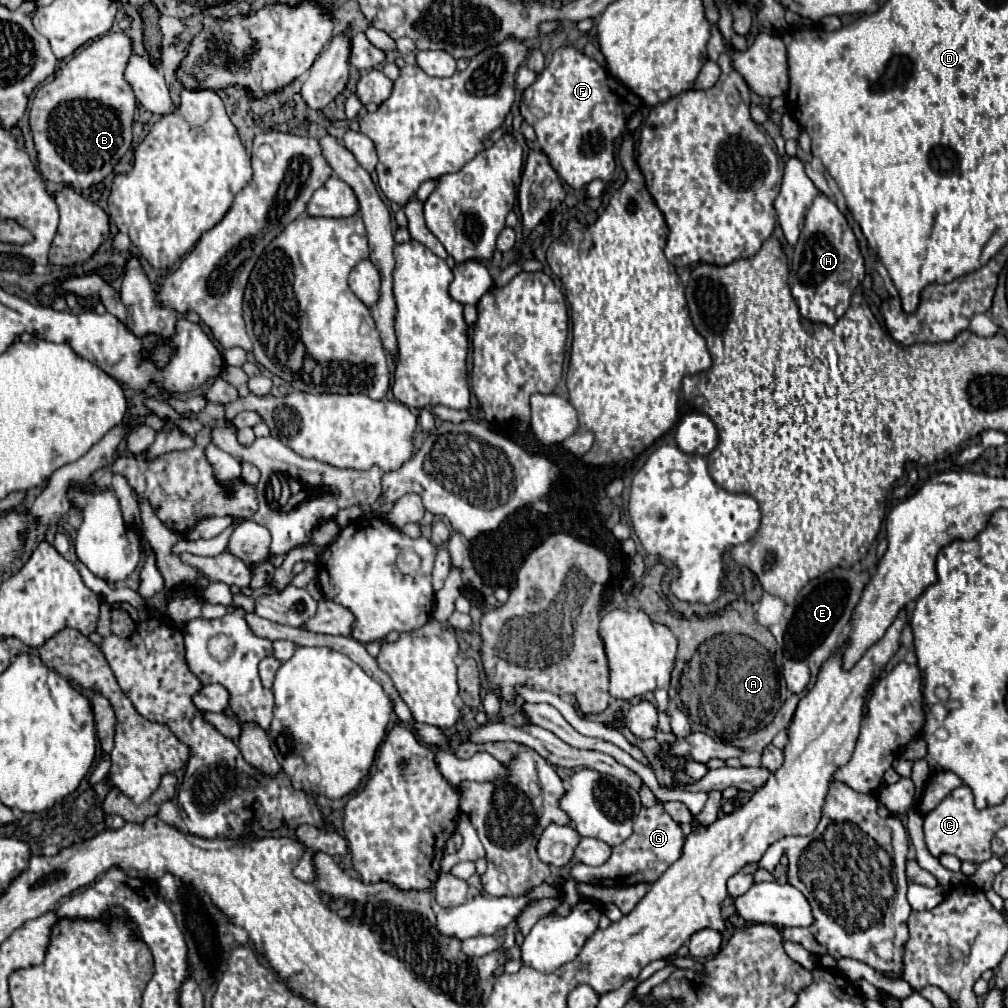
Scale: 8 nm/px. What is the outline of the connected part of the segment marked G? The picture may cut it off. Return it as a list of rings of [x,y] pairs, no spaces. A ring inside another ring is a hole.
[[[657,802],[653,808],[641,808],[635,824],[633,834],[621,844],[613,848],[611,858],[603,866],[587,866],[587,864],[575,864],[571,866],[569,878],[593,884],[593,886],[631,886],[631,884],[653,884],[665,868],[669,868],[673,862],[681,858],[685,844],[685,834],[681,826],[665,812],[663,802]]]

